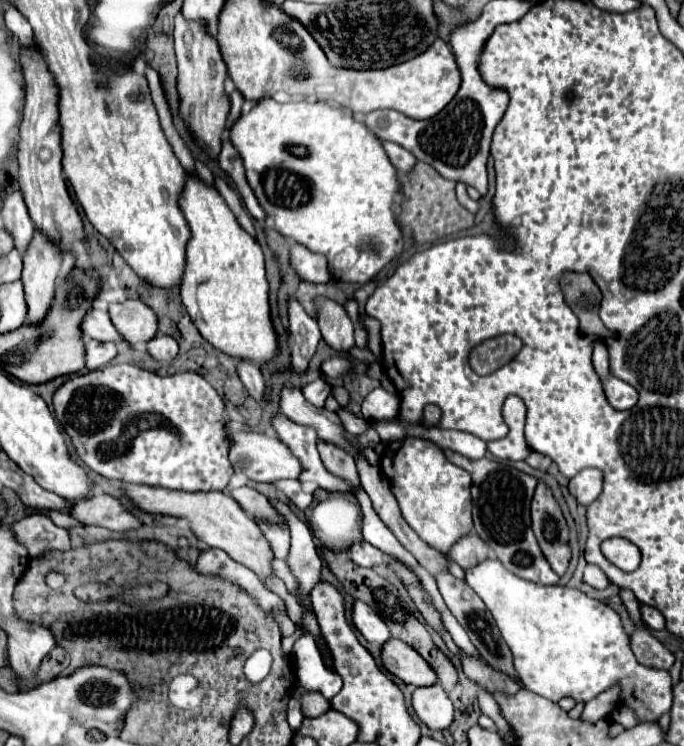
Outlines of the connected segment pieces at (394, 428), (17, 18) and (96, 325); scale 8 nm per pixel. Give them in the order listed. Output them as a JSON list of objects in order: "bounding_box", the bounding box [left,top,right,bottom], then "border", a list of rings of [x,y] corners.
[{"bounding_box":[372,421,404,443],"border":[[[384,421],[384,423],[374,423],[372,425],[376,431],[378,431],[378,435],[380,435],[380,439],[382,441],[386,441],[386,443],[390,443],[390,441],[396,441],[396,439],[404,439],[404,429],[400,427],[400,423],[394,423],[394,421]]]},{"bounding_box":[6,5,34,49],"border":[[[8,5],[6,9],[6,27],[18,35],[22,47],[26,49],[34,49],[34,37],[32,37],[32,27],[30,23],[22,17],[22,13],[18,13],[16,7]]]},{"bounding_box":[82,311,126,345],"border":[[[90,311],[82,323],[82,335],[84,335],[84,341],[100,339],[100,341],[114,341],[118,345],[126,343],[120,337],[120,333],[116,333],[116,327],[112,325],[108,311]]]}]

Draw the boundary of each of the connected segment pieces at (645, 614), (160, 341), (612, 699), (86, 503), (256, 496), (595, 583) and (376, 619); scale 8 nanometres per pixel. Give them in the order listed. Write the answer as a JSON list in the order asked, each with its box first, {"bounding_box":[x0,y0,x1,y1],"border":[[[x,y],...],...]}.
[{"bounding_box":[642,605,664,631],"border":[[[642,605],[642,619],[644,623],[654,629],[654,631],[662,631],[664,629],[664,617],[654,609],[654,607],[648,607],[648,605]]]},{"bounding_box":[146,335,178,363],"border":[[[156,335],[152,341],[146,343],[148,347],[148,353],[158,359],[158,361],[164,361],[164,363],[170,363],[176,355],[178,355],[178,345],[172,337],[168,335]]]},{"bounding_box":[582,689,620,721],"border":[[[610,689],[608,693],[602,693],[600,697],[594,697],[592,701],[586,703],[582,719],[594,721],[594,719],[600,719],[604,715],[610,715],[612,709],[614,709],[614,705],[618,705],[616,697],[620,697],[620,689]]]},{"bounding_box":[68,493,140,531],"border":[[[104,493],[74,503],[72,513],[68,515],[74,519],[84,519],[84,523],[90,525],[108,527],[112,531],[130,531],[140,527],[136,517],[128,509],[124,509],[118,499]]]},{"bounding_box":[230,487,284,523],"border":[[[240,487],[240,489],[230,489],[230,495],[246,509],[248,515],[252,517],[260,517],[260,519],[268,519],[268,521],[274,521],[274,523],[280,523],[284,521],[284,517],[268,503],[268,499],[258,493],[256,489],[252,487]]]},{"bounding_box":[584,565,610,589],"border":[[[588,565],[588,567],[584,569],[584,581],[586,581],[588,585],[592,585],[594,589],[606,589],[606,587],[610,585],[608,577],[606,577],[596,565]]]},{"bounding_box":[352,601,390,645],"border":[[[362,601],[354,603],[354,613],[352,613],[354,625],[358,627],[358,631],[364,635],[364,639],[372,645],[384,645],[390,639],[388,633],[388,625],[384,625],[382,617],[378,613],[374,613],[374,609],[370,609],[368,605],[364,605]]]}]

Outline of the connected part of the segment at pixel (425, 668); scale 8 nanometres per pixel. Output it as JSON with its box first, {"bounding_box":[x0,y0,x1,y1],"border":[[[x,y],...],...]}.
{"bounding_box":[382,639,438,687],"border":[[[392,639],[384,645],[382,663],[390,673],[414,687],[428,687],[438,681],[434,669],[424,661],[424,657],[400,639]]]}

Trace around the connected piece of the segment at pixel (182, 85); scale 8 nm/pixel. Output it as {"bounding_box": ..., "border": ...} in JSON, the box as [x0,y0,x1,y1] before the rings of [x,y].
{"bounding_box":[176,13,230,157],"border":[[[182,13],[176,15],[176,57],[178,57],[178,93],[180,93],[180,115],[206,147],[212,157],[218,157],[222,135],[230,111],[230,99],[224,93],[226,65],[222,61],[218,43],[214,39],[212,27],[206,21],[188,21]]]}

